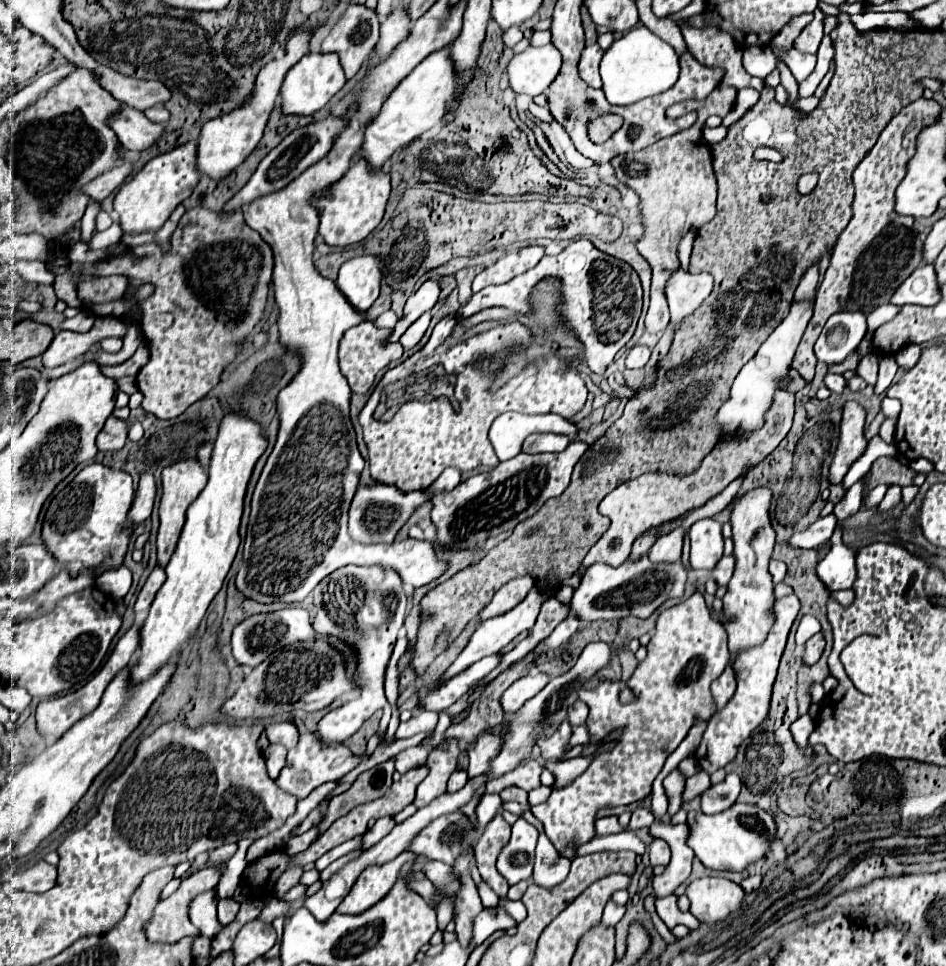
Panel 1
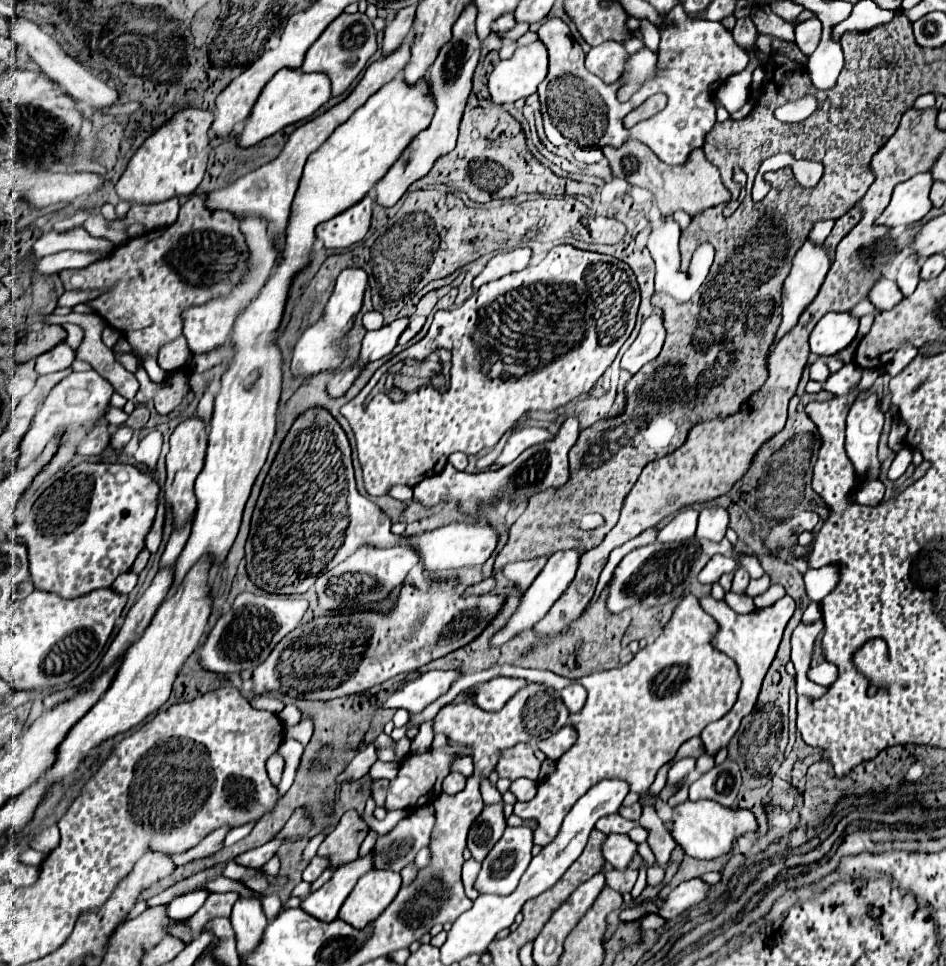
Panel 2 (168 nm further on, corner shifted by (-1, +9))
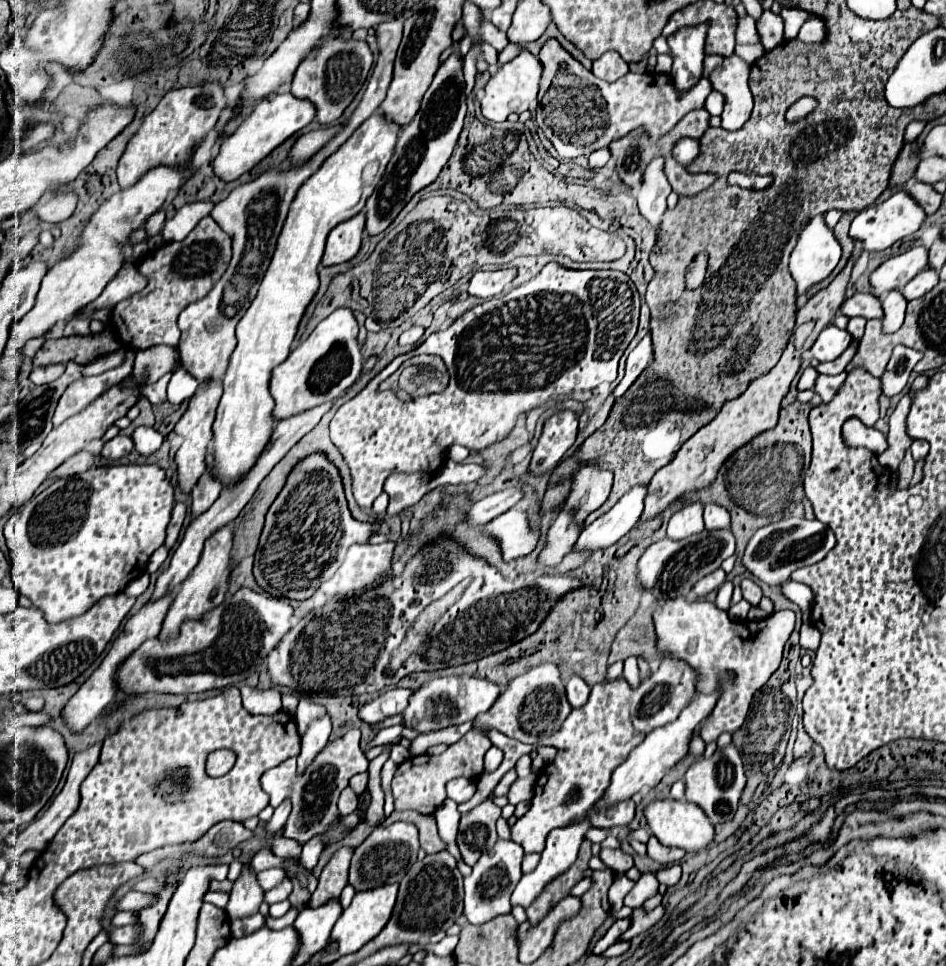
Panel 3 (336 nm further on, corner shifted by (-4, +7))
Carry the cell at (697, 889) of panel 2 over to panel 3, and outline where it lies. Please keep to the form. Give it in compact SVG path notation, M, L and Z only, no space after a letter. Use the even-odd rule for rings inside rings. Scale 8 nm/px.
M657 906L653 912L643 912L641 908L633 910L633 914L631 914L633 924L631 924L631 928L629 928L619 940L631 940L631 938L639 936L641 932L645 932L645 930L649 930L653 924L657 924L657 922L663 918L663 914L665 914L665 906Z

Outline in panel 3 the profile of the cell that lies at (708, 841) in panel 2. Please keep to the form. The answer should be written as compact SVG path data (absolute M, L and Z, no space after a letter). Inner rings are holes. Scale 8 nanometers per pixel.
M667 798L667 800L651 802L645 808L645 818L649 822L649 828L651 828L653 836L657 836L661 844L675 846L675 848L683 848L685 852L701 852L715 838L715 826L709 822L707 814L701 810L701 806L691 804L687 800Z

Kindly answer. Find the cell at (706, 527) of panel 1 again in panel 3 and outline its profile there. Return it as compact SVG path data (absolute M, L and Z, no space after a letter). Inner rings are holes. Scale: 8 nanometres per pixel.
M705 504L705 530L721 530L729 528L731 516L719 504Z

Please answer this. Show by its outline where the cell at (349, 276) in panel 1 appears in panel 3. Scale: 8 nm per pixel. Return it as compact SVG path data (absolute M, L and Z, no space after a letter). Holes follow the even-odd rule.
M335 308L333 314L323 318L317 328L301 342L289 358L277 366L271 378L271 394L275 400L275 420L289 418L301 410L319 406L337 398L345 388L349 388L361 374L361 350L357 344L359 324L351 308Z

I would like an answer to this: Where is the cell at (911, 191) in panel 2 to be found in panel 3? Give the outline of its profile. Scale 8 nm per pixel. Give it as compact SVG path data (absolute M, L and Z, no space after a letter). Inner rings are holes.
M899 190L899 192L895 192L889 200L881 202L881 204L873 204L873 206L861 210L861 212L855 216L855 220L851 222L849 234L851 234L851 238L855 238L855 240L857 240L857 238L863 240L863 244L865 244L863 250L879 252L879 250L889 248L893 242L897 242L897 240L901 240L901 238L905 238L905 236L915 234L915 232L921 228L921 224L925 222L925 218L927 218L927 214L925 214L923 206L921 206L907 190Z

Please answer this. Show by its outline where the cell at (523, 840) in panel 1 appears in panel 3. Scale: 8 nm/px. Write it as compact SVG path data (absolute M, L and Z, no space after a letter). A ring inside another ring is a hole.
M499 840L491 850L487 850L479 862L473 866L471 876L465 878L465 916L471 924L485 924L493 920L497 914L509 914L509 894L513 892L513 886L517 886L521 872L521 860L523 860L523 846L519 846L513 840Z

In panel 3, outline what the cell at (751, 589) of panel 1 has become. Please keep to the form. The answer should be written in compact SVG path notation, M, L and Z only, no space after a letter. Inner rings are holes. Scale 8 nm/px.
M743 578L743 580L741 580L741 590L743 590L743 598L745 598L745 600L749 600L753 606L759 604L763 592L761 592L761 588L759 588L757 582L753 582L751 578Z

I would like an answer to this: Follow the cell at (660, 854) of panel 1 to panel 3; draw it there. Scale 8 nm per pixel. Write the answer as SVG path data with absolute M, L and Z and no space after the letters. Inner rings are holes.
M651 836L649 842L647 842L647 854L649 854L651 860L655 860L655 862L659 862L663 866L671 866L671 864L679 862L685 856L685 850L663 846L655 836Z

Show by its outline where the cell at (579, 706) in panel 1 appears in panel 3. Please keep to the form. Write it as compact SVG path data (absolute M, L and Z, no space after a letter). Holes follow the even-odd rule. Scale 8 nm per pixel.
M577 676L569 678L565 688L567 688L567 700L569 700L571 708L581 708L589 700L591 688L581 678L577 678Z

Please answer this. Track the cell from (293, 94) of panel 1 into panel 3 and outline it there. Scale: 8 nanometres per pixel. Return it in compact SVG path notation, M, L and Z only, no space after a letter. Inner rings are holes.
M277 92L273 98L261 100L243 120L243 124L221 144L221 152L213 162L215 174L225 182L237 180L241 174L249 172L257 162L261 162L275 146L305 128L315 118L315 112L315 104L309 98L297 98L291 92Z

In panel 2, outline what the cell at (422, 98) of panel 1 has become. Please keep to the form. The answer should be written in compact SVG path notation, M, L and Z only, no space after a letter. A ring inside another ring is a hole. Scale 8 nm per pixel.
M396 76L396 80L372 94L370 100L358 108L346 124L336 128L322 148L318 148L308 158L296 198L292 202L282 258L256 300L252 300L234 322L230 340L234 358L228 370L222 374L222 386L214 400L206 462L200 476L196 478L198 508L192 534L174 564L174 584L170 594L176 592L190 566L202 556L222 562L238 534L244 504L260 468L266 462L276 430L276 412L282 390L282 354L276 346L278 328L292 280L310 264L316 226L358 204L388 172L390 164L398 160L410 140L430 126L432 114L434 98L428 94L428 82L420 80L418 84L408 86L402 76Z

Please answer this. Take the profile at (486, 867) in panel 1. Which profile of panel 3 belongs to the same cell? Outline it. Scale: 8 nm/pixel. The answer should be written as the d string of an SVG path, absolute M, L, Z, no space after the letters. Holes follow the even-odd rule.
M491 800L481 802L471 812L461 816L457 842L465 864L473 866L485 850L495 846L497 842L495 822L499 816L501 816L501 808L495 806Z

